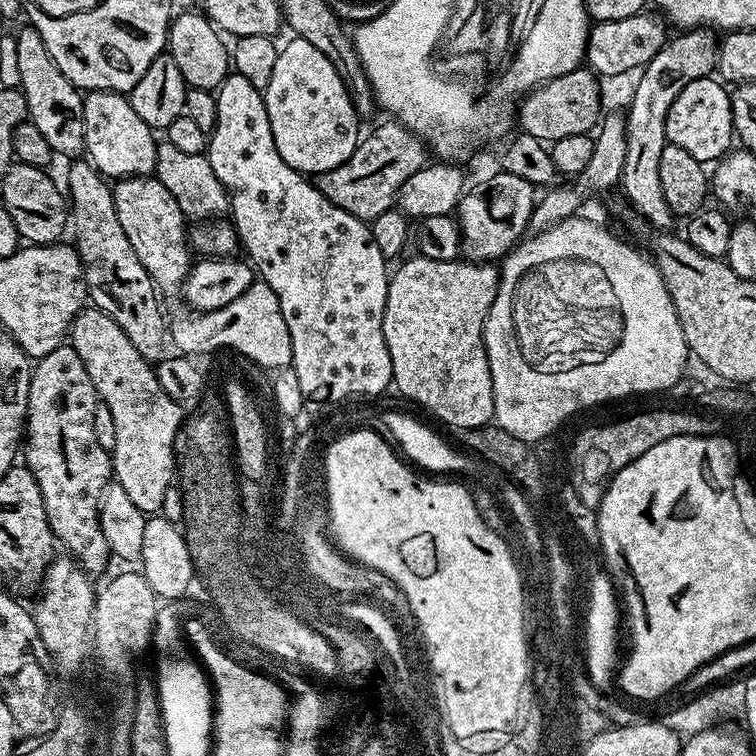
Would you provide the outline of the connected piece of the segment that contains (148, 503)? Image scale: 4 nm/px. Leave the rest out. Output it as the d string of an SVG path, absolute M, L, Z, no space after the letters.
M84 306L73 318L70 329L70 343L73 350L82 358L82 366L86 366L86 374L90 374L90 382L94 382L99 403L110 410L114 417L114 446L110 449L112 457L112 474L115 483L126 490L130 502L138 506L145 514L159 513L162 498L166 498L166 490L173 487L176 471L176 451L174 442L184 423L186 415L182 404L166 394L156 377L156 369L142 354L138 354L134 342L126 338L122 326L114 322L101 308Z

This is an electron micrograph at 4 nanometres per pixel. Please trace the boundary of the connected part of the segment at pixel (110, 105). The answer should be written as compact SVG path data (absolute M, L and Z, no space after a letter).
M98 90L84 96L82 106L84 123L84 152L101 176L123 178L125 176L151 176L156 171L157 137L154 129L134 114L131 99L122 92Z

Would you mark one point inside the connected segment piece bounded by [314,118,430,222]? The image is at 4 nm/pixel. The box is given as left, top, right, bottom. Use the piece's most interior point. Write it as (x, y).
(369, 183)

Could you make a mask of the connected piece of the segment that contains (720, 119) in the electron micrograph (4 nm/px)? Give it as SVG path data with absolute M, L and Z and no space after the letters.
M705 78L690 82L690 86L674 98L674 106L670 106L664 121L667 143L682 146L682 150L694 154L694 158L701 162L719 161L733 147L732 98L729 89L719 79Z

